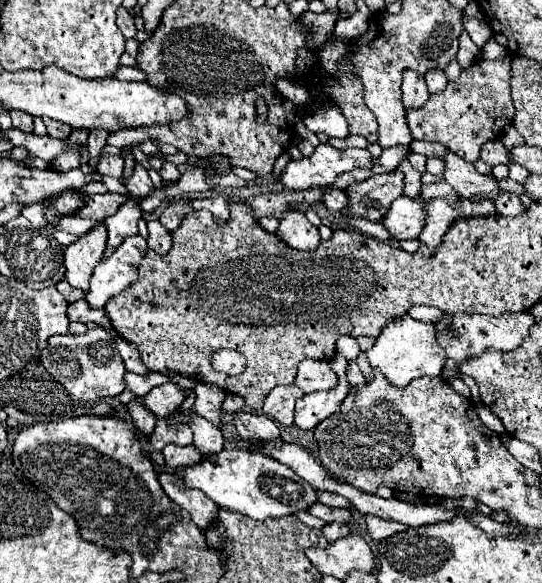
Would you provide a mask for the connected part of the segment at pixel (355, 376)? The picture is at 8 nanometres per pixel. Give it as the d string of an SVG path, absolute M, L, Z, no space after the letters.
M353 361L353 363L349 363L349 367L347 367L347 379L349 379L349 383L351 385L363 385L365 383L365 377L361 375L361 371L359 371L359 365Z

